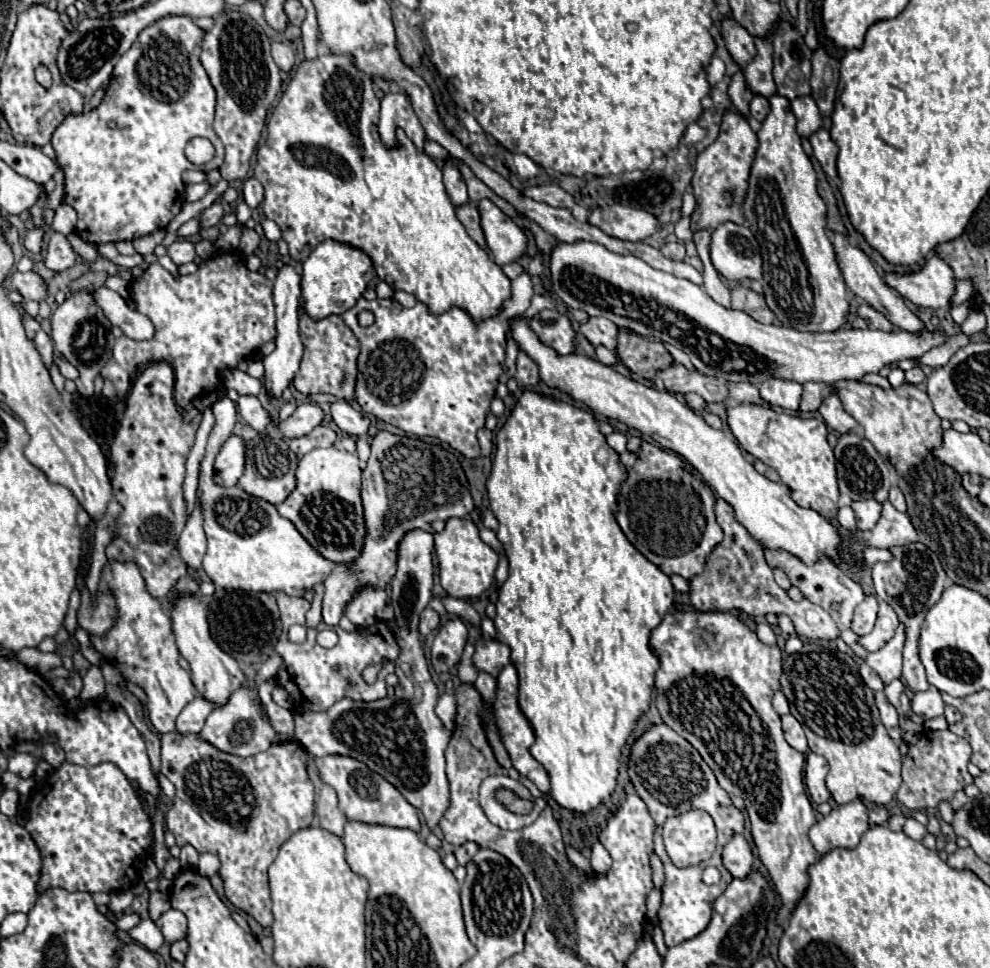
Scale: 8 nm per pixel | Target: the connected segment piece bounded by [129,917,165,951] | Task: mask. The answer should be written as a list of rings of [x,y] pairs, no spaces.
[[[149,917],[143,919],[135,929],[131,929],[129,935],[131,935],[139,945],[147,947],[149,951],[157,951],[157,949],[165,943],[163,933],[155,927],[155,923],[153,923]]]

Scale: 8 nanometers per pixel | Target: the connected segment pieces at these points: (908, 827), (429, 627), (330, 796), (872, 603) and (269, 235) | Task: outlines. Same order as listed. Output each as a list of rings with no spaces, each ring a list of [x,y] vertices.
[[[909,817],[907,821],[905,821],[905,825],[903,825],[903,831],[911,837],[911,839],[915,839],[915,841],[921,841],[925,835],[927,835],[927,829],[925,829],[925,825],[921,825],[919,821],[915,821],[913,817]]]
[[[427,607],[423,613],[421,613],[421,623],[419,623],[419,631],[421,631],[421,637],[427,637],[431,631],[435,631],[437,627],[441,625],[441,619],[439,615]]]
[[[321,785],[319,795],[317,795],[317,817],[319,817],[319,825],[335,835],[343,835],[343,827],[345,827],[345,813],[341,813],[339,805],[337,805],[337,793],[331,785]]]
[[[867,595],[865,601],[861,605],[857,605],[855,609],[855,617],[853,617],[853,625],[851,629],[857,633],[857,635],[867,635],[871,633],[873,625],[875,625],[875,619],[877,619],[877,599]]]
[[[265,219],[262,224],[265,237],[271,242],[278,242],[282,238],[281,229],[270,219]]]

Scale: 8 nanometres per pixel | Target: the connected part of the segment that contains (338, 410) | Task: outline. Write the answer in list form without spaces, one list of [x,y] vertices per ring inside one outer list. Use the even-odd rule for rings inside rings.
[[[335,401],[331,403],[331,417],[333,417],[333,423],[347,435],[355,435],[355,437],[363,437],[369,429],[369,419],[353,409],[347,401]]]

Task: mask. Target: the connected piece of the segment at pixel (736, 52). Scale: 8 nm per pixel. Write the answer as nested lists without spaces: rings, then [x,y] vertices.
[[[733,19],[723,21],[723,37],[725,37],[725,45],[737,65],[743,67],[757,55],[753,37],[741,25],[737,25]]]

